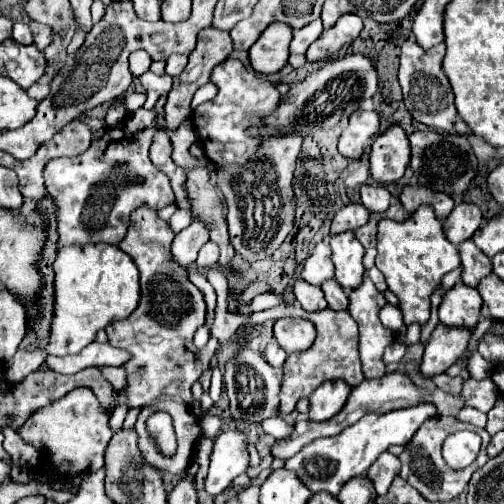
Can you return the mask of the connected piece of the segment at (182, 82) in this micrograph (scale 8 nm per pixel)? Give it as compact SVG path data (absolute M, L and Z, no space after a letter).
M204 28L204 32L198 33L196 50L190 54L190 60L188 60L184 72L174 78L174 86L172 86L172 90L168 94L166 104L164 104L164 122L166 122L166 128L170 132L176 132L180 128L180 124L192 114L190 100L192 100L194 92L198 88L202 88L204 84L208 84L214 66L218 66L220 62L224 62L232 54L232 50L234 48L232 48L232 40L230 40L228 32L220 32L216 28Z

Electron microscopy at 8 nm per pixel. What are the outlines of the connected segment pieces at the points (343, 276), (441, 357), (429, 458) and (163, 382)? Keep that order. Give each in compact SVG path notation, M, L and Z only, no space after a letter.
M354 232L334 234L330 240L330 248L336 266L336 280L342 284L342 288L354 290L356 286L360 286L360 280L366 272L362 266L364 246L356 240Z
M438 324L430 340L424 344L424 358L420 364L420 372L426 378L446 372L468 350L472 332L474 328L448 328L446 324Z
M434 416L430 420L426 420L418 432L412 436L412 440L406 444L404 452L398 456L400 462L402 462L402 468L400 468L400 478L404 478L408 484L412 484L428 502L446 502L446 500L452 500L456 498L464 488L466 484L470 482L472 474L482 468L482 464L488 462L488 456L486 456L486 446L490 442L490 434L484 430L484 428L474 428L476 434L482 436L482 450L478 454L478 458L464 470L452 470L444 458L442 458L442 442L446 440L448 434L452 432L458 432L458 430L472 430L472 426L466 426L464 422L458 422L456 418L452 416Z
M140 208L132 214L132 222L126 238L118 244L140 270L140 304L132 316L108 324L105 331L111 346L130 352L130 360L122 364L126 370L124 392L114 392L114 402L124 400L128 408L142 408L158 402L160 398L180 398L192 406L200 416L200 404L192 398L192 384L200 380L202 372L210 368L210 360L216 354L218 340L212 346L192 350L194 332L204 326L206 302L200 288L188 280L188 272L180 268L170 254L174 232L164 220L150 208Z

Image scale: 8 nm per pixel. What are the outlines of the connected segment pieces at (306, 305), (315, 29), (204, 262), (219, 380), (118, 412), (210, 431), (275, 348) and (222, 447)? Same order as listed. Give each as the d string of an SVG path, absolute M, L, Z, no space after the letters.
M296 280L294 284L294 296L300 302L300 306L308 312L316 312L316 310L324 310L328 304L324 300L324 292L320 286L312 286L306 284L304 280Z
M314 20L310 22L308 26L300 28L300 30L294 30L294 38L292 38L292 44L290 44L290 52L292 54L306 54L308 46L322 34L322 22L320 20Z
M206 242L202 248L200 248L200 254L198 254L198 260L196 264L200 268L206 268L210 264L216 264L218 262L218 248L216 248L216 242Z
M218 367L212 369L209 395L213 401L218 401L222 394L223 375Z
M120 404L120 406L112 412L112 416L110 416L110 430L112 430L112 432L118 432L118 430L122 428L122 422L124 422L124 418L126 418L126 412L128 412L128 408L126 408L124 404Z
M204 416L200 418L200 426L202 426L202 436L206 438L214 438L218 432L220 432L220 420L214 418L214 416Z
M272 340L272 342L266 346L264 358L266 358L272 366L282 366L284 360L286 360L286 352L280 348L280 344L276 344L276 340Z
M240 430L216 436L210 454L210 470L206 476L208 494L220 494L226 486L232 484L236 476L246 474L250 462L246 438L248 436Z

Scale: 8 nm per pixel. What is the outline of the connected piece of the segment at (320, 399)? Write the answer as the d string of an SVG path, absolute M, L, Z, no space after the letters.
M332 380L320 384L310 396L310 420L324 422L336 416L342 410L350 390L352 388L344 380Z

